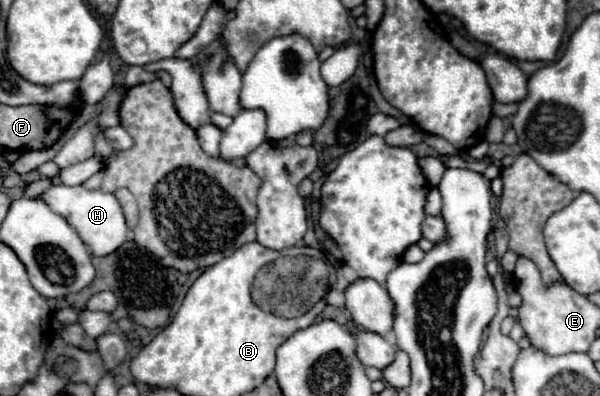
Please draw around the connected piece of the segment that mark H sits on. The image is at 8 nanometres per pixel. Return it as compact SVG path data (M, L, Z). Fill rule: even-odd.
M54 185L50 187L42 199L46 201L46 205L60 213L80 235L80 239L86 243L86 247L90 249L92 255L96 257L104 257L114 253L124 241L126 241L126 221L124 221L124 213L122 207L118 203L118 199L112 193L104 193L104 191L90 191L84 189L82 185L76 187L68 187L68 185Z

